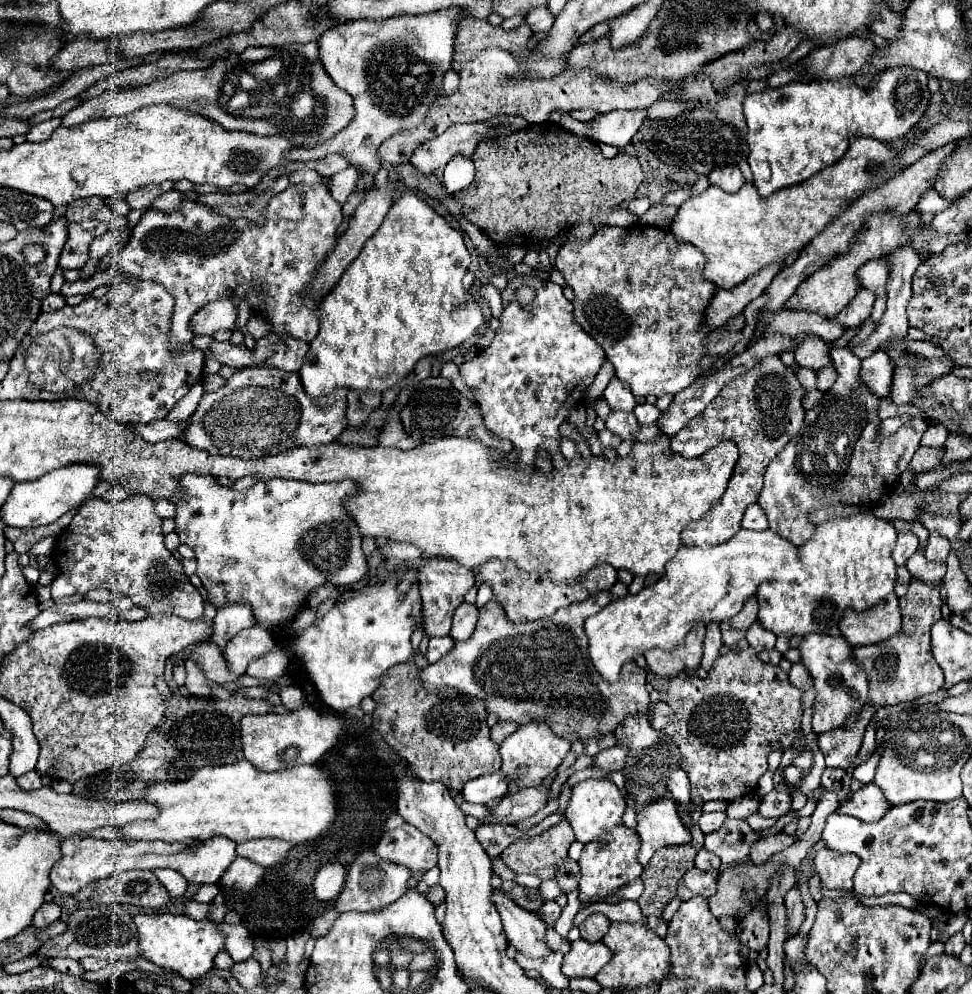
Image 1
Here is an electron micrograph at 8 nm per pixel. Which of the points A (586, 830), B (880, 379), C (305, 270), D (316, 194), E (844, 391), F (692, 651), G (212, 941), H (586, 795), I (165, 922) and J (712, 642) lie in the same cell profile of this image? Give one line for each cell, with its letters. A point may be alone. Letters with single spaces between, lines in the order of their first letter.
A H
B
C D
E
F
G I
J

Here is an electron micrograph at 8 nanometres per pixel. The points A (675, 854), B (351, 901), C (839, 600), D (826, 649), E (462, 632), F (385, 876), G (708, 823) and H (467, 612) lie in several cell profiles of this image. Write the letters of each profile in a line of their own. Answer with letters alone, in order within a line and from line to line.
A
B F
C
D
E H
G

